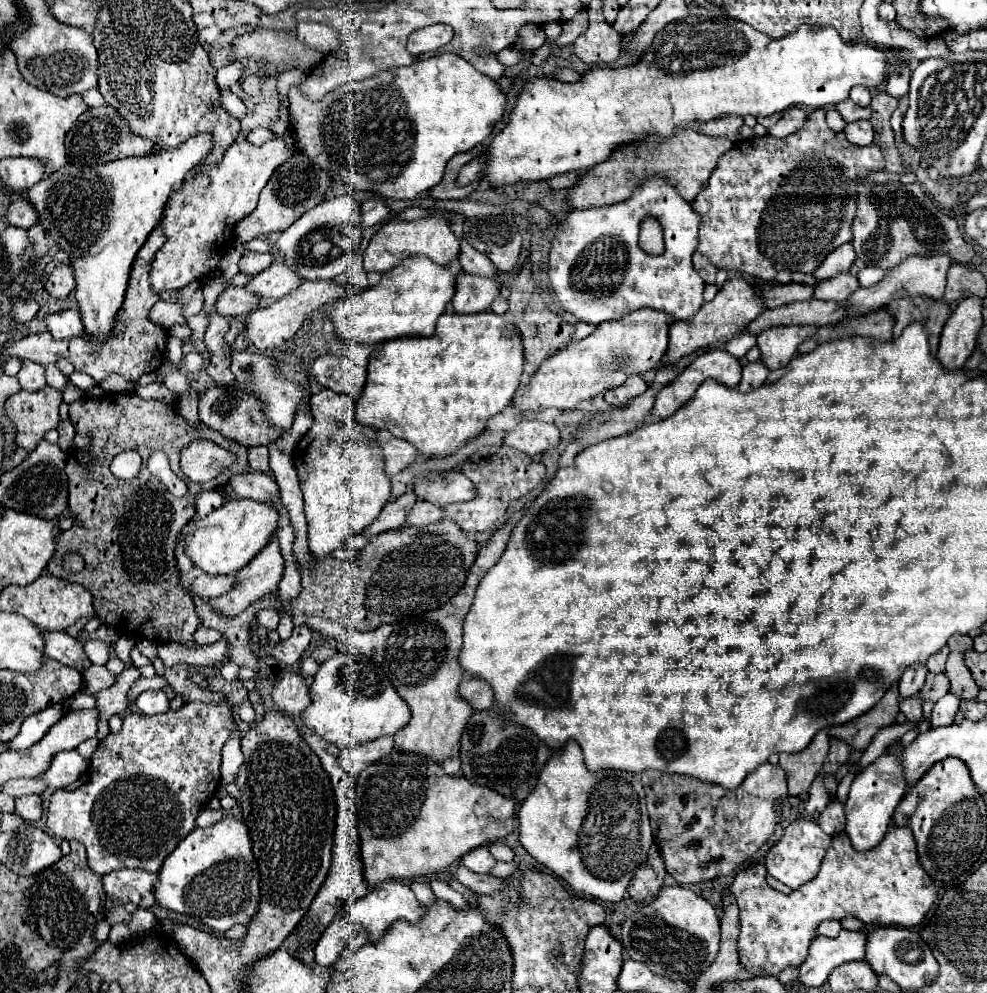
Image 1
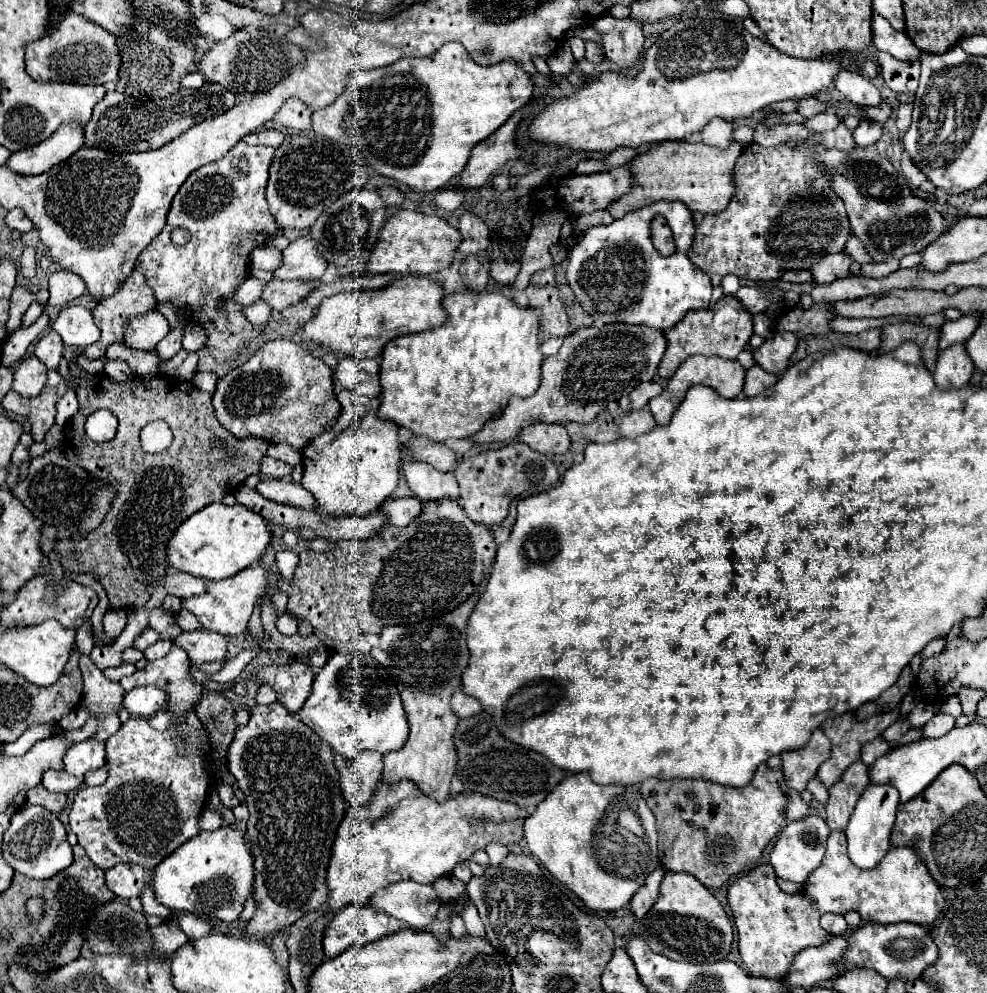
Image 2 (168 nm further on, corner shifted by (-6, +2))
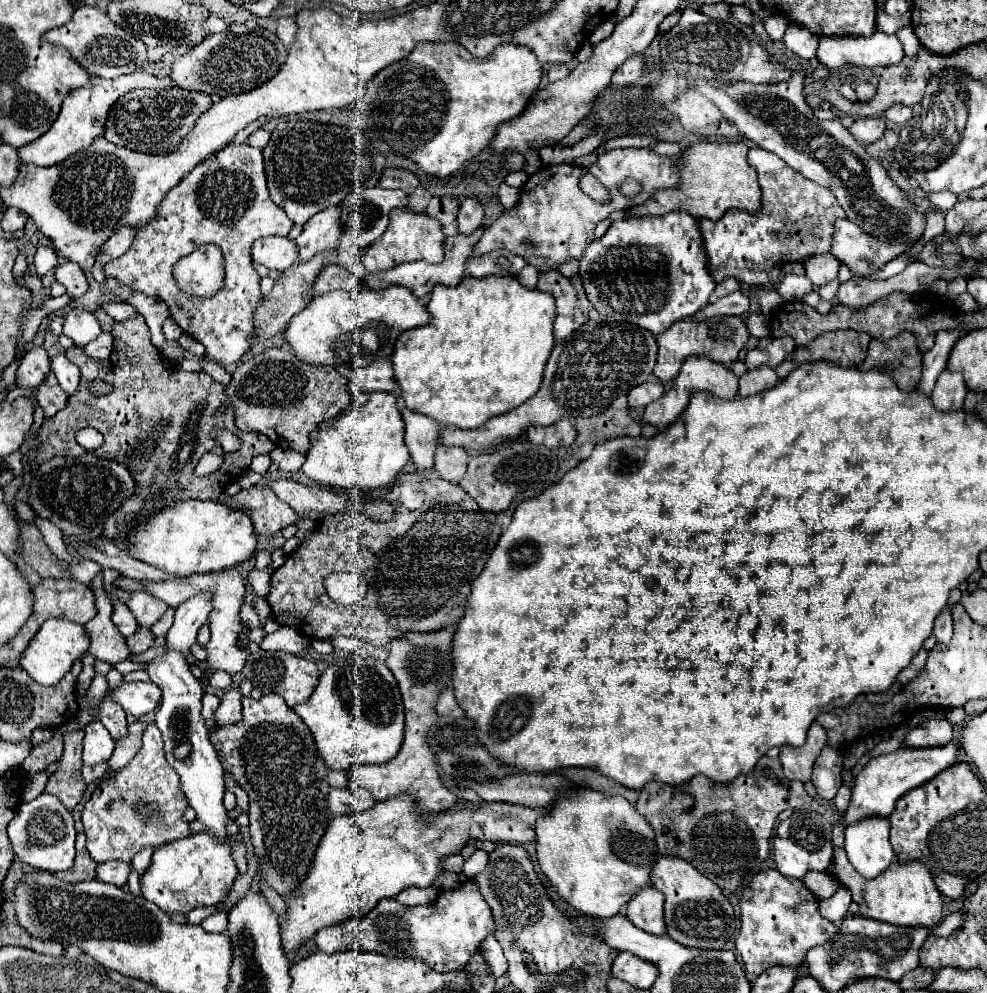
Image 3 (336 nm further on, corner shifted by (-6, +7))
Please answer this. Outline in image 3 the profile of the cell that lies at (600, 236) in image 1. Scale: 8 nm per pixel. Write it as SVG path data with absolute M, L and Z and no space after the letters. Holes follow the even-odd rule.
M670 211L660 217L632 217L622 221L612 221L602 239L594 239L582 259L580 259L580 279L586 291L588 301L602 315L608 315L616 321L634 323L652 331L654 335L666 331L674 321L692 317L696 311L708 305L708 297L714 291L716 283L712 281L704 249L700 247L700 231L696 219L686 211Z

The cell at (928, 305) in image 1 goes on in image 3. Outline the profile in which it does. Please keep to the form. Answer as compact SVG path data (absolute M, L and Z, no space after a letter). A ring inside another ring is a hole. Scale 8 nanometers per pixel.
M904 331L886 341L872 339L868 347L868 355L860 365L860 369L872 369L874 365L900 369L900 371L890 371L898 387L902 391L914 389L922 377L922 353L920 353L916 335L910 331Z

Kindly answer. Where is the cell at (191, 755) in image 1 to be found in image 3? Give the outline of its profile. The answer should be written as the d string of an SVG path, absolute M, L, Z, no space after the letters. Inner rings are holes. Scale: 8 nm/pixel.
M150 723L134 759L114 777L104 779L86 801L82 809L84 833L88 837L86 849L98 863L110 859L124 859L130 863L144 847L156 849L192 835L190 823L184 819L186 809L188 799L180 789L180 777L166 761L162 733L154 723Z

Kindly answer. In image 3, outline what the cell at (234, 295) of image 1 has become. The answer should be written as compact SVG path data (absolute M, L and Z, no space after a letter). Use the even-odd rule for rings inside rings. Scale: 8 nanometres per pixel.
M328 263L322 267L322 271L316 275L316 281L312 285L312 295L324 295L332 289L346 289L346 291L356 291L364 289L364 281L352 273L348 273L344 267Z

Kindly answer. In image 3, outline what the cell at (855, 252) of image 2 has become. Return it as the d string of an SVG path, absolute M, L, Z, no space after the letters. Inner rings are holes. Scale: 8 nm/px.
M838 219L834 223L834 243L830 253L846 263L852 275L868 275L870 271L904 253L904 249L908 249L906 243L872 239L872 235L864 233L864 229L848 219Z

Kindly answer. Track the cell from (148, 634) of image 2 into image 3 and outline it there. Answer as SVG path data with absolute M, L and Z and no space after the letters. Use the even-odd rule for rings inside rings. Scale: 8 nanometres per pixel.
M168 609L166 615L162 615L162 619L150 627L154 637L162 637L162 635L168 633L168 629L172 627L172 615L174 615L174 609Z

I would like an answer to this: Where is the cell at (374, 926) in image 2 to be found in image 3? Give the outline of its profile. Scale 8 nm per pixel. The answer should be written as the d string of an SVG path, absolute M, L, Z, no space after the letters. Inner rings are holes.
M470 879L464 887L442 891L434 905L428 907L400 907L394 899L380 899L378 905L364 917L354 917L316 933L316 945L324 953L344 949L360 951L388 951L390 957L400 951L402 957L416 957L428 963L434 971L454 971L468 963L470 955L480 947L482 939L494 931L492 913L480 895L476 881Z

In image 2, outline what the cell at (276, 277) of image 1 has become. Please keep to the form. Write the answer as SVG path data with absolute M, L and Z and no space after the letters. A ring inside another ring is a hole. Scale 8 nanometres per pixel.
M310 234L290 242L284 250L284 264L274 272L280 280L320 280L328 262L316 252L316 240Z

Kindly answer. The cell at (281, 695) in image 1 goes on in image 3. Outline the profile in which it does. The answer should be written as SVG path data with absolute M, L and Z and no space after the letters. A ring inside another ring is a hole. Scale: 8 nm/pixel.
M262 649L252 651L248 655L248 663L244 665L242 673L254 687L260 687L262 693L282 695L286 699L288 707L304 703L312 695L312 691L318 683L318 677L320 677L316 663L312 663L308 659L296 657L296 655L290 655L290 653L282 653L282 651L262 651Z

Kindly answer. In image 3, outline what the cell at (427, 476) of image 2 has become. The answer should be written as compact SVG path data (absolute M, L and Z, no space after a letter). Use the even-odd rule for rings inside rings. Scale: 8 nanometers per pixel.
M402 409L404 425L406 425L406 447L418 471L428 471L430 455L434 455L440 441L440 425L432 423L426 415L416 415L414 411Z

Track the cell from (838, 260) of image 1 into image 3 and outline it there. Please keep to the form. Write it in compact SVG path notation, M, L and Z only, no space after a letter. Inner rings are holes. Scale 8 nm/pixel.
M832 253L812 255L812 257L808 257L808 259L804 261L804 267L806 267L808 279L810 279L814 285L824 285L824 283L832 281L832 279L838 275L840 261L838 261Z

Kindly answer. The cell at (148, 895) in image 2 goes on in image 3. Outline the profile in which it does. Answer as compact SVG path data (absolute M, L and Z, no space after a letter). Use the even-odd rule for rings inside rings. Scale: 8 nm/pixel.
M146 849L146 851L142 851L140 855L136 855L136 859L132 859L132 867L134 867L134 869L140 873L140 875L144 875L144 873L148 871L152 853L154 853L154 849Z

